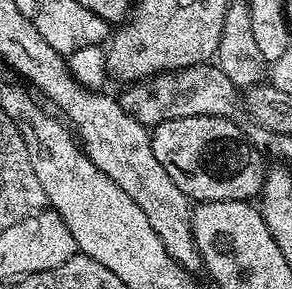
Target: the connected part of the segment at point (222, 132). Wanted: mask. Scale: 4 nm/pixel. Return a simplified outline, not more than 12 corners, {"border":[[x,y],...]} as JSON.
{"border":[[233,120],[153,126],[191,202],[250,201],[267,162]]}

